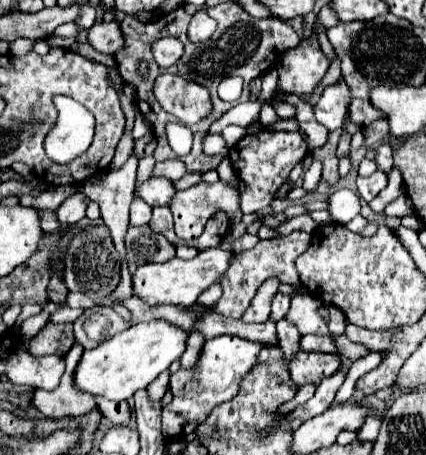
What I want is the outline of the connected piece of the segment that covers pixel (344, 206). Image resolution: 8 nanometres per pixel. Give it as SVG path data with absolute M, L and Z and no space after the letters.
M340 189L340 191L334 191L328 199L330 203L330 215L334 217L336 223L348 223L352 217L356 217L360 213L360 199L354 191L350 189Z

